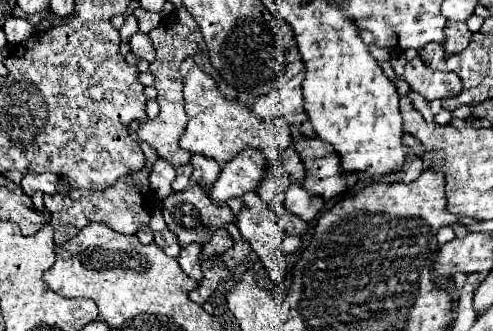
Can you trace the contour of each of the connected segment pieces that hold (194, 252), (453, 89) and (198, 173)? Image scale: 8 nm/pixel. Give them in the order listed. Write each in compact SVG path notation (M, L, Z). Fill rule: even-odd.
M191 243L185 249L181 249L181 255L177 259L181 269L195 281L203 279L203 271L201 271L201 265L199 265L199 253L201 253L201 245L199 243Z
M415 57L405 65L403 73L405 81L411 85L411 89L419 95L423 95L427 101L435 99L447 99L455 97L461 91L461 79L451 71L435 71L427 67L427 63L421 57Z
M193 155L191 157L191 165L193 165L193 181L203 185L207 191L211 189L211 185L215 183L215 179L219 177L221 173L221 167L219 163L215 163L215 159L207 159L203 155Z

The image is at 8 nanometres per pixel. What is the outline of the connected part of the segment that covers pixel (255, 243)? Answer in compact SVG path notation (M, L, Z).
M249 191L243 199L243 209L237 217L237 227L243 239L249 241L253 251L259 255L275 283L281 283L287 273L287 259L281 247L285 231L279 227L279 219L259 197L257 191Z

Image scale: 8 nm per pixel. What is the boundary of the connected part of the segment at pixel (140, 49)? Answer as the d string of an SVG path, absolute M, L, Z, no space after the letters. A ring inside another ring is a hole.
M135 33L129 41L131 45L131 53L137 57L137 59L145 59L145 61L153 61L155 59L155 47L153 43L149 41L149 37L145 33Z

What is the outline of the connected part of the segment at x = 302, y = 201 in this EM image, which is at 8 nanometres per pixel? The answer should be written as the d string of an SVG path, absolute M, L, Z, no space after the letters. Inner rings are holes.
M295 181L289 185L287 189L287 209L295 215L299 215L303 221L313 221L319 211L323 209L323 199L319 199L319 195L311 195L301 181Z

